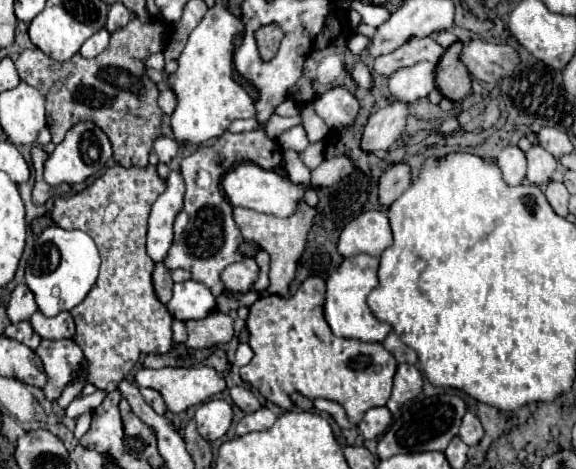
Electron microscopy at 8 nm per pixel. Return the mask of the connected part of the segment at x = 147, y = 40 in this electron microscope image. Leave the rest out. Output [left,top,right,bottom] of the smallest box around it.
[16,17,164,167]

